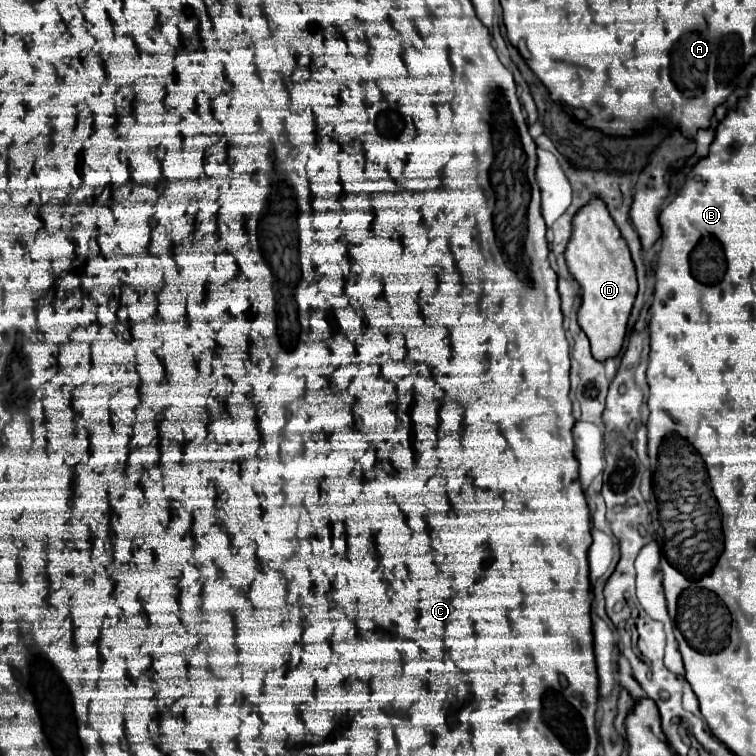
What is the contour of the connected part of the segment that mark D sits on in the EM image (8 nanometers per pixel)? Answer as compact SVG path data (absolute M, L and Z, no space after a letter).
M592 199L592 203L588 203L588 207L576 215L574 233L566 249L566 263L582 289L578 323L590 339L592 355L598 361L616 357L624 345L626 325L638 293L638 283L628 245L600 199Z

